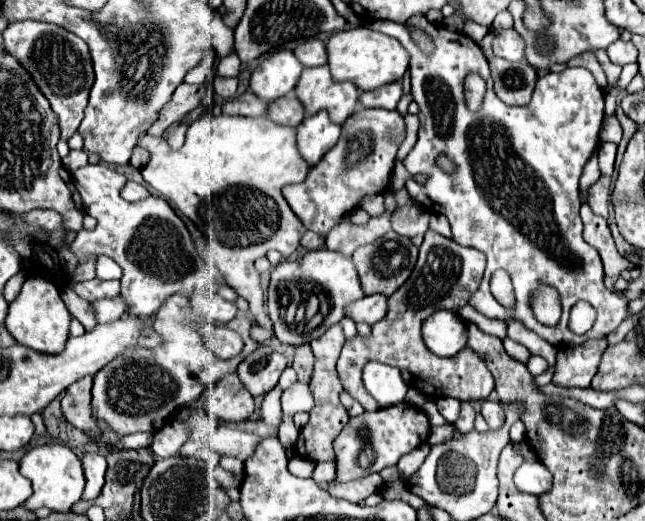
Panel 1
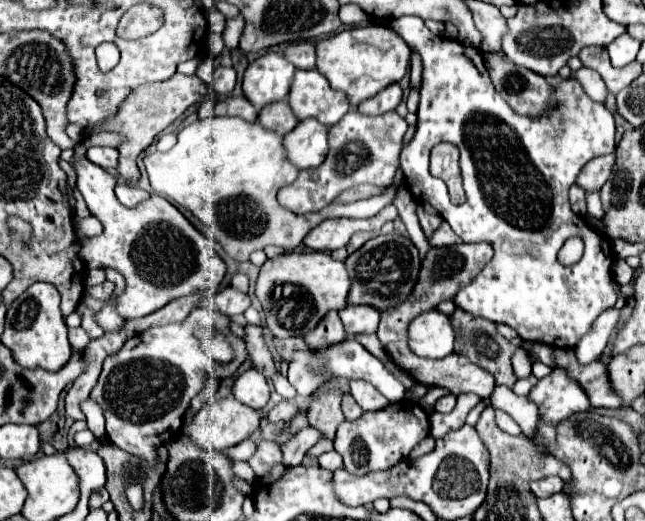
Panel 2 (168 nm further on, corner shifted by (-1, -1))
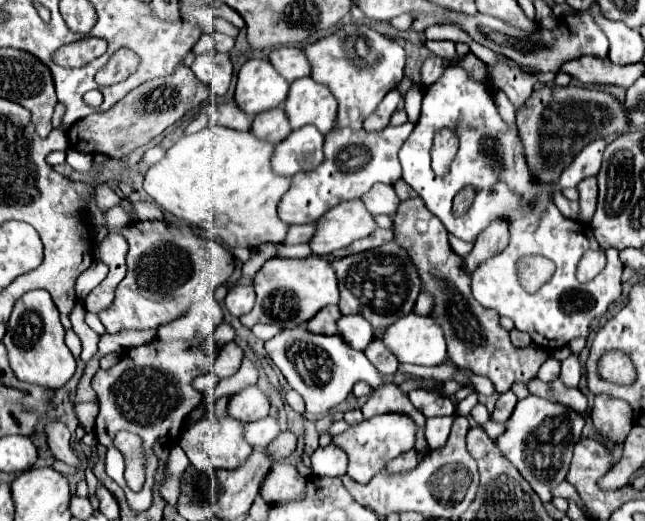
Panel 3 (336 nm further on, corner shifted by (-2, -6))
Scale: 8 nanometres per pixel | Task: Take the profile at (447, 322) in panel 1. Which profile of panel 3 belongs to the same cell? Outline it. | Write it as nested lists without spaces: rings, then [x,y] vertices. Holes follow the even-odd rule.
[[[411,312],[405,318],[399,318],[399,322],[391,324],[387,328],[383,342],[387,344],[387,348],[391,348],[391,352],[397,356],[399,362],[421,364],[421,366],[439,366],[447,360],[447,342],[445,342],[443,328],[431,316],[419,316],[419,314]]]

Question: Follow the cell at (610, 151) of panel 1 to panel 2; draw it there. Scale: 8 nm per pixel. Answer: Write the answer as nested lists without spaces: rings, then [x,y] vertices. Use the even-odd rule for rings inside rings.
[[[604,155],[604,157],[596,157],[590,163],[586,163],[582,167],[582,173],[578,175],[576,185],[582,187],[588,193],[600,191],[600,187],[606,183],[606,179],[610,177],[612,171],[612,163],[614,163],[614,155]]]

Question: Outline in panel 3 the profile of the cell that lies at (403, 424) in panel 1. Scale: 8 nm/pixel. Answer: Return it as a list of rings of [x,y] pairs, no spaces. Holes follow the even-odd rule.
[[[391,412],[391,414],[381,414],[381,416],[373,416],[369,420],[363,420],[357,426],[349,426],[343,434],[333,438],[333,444],[343,448],[349,456],[349,468],[347,474],[359,482],[359,484],[367,484],[379,470],[385,468],[385,464],[397,456],[401,456],[403,452],[409,452],[415,448],[415,438],[417,438],[417,424],[407,416],[407,414],[399,414],[399,412]]]

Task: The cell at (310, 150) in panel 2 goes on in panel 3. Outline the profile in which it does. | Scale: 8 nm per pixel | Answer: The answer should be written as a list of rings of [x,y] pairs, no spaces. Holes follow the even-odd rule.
[[[315,126],[293,130],[283,142],[275,146],[271,166],[277,174],[295,176],[297,172],[315,170],[323,162],[323,134]]]

